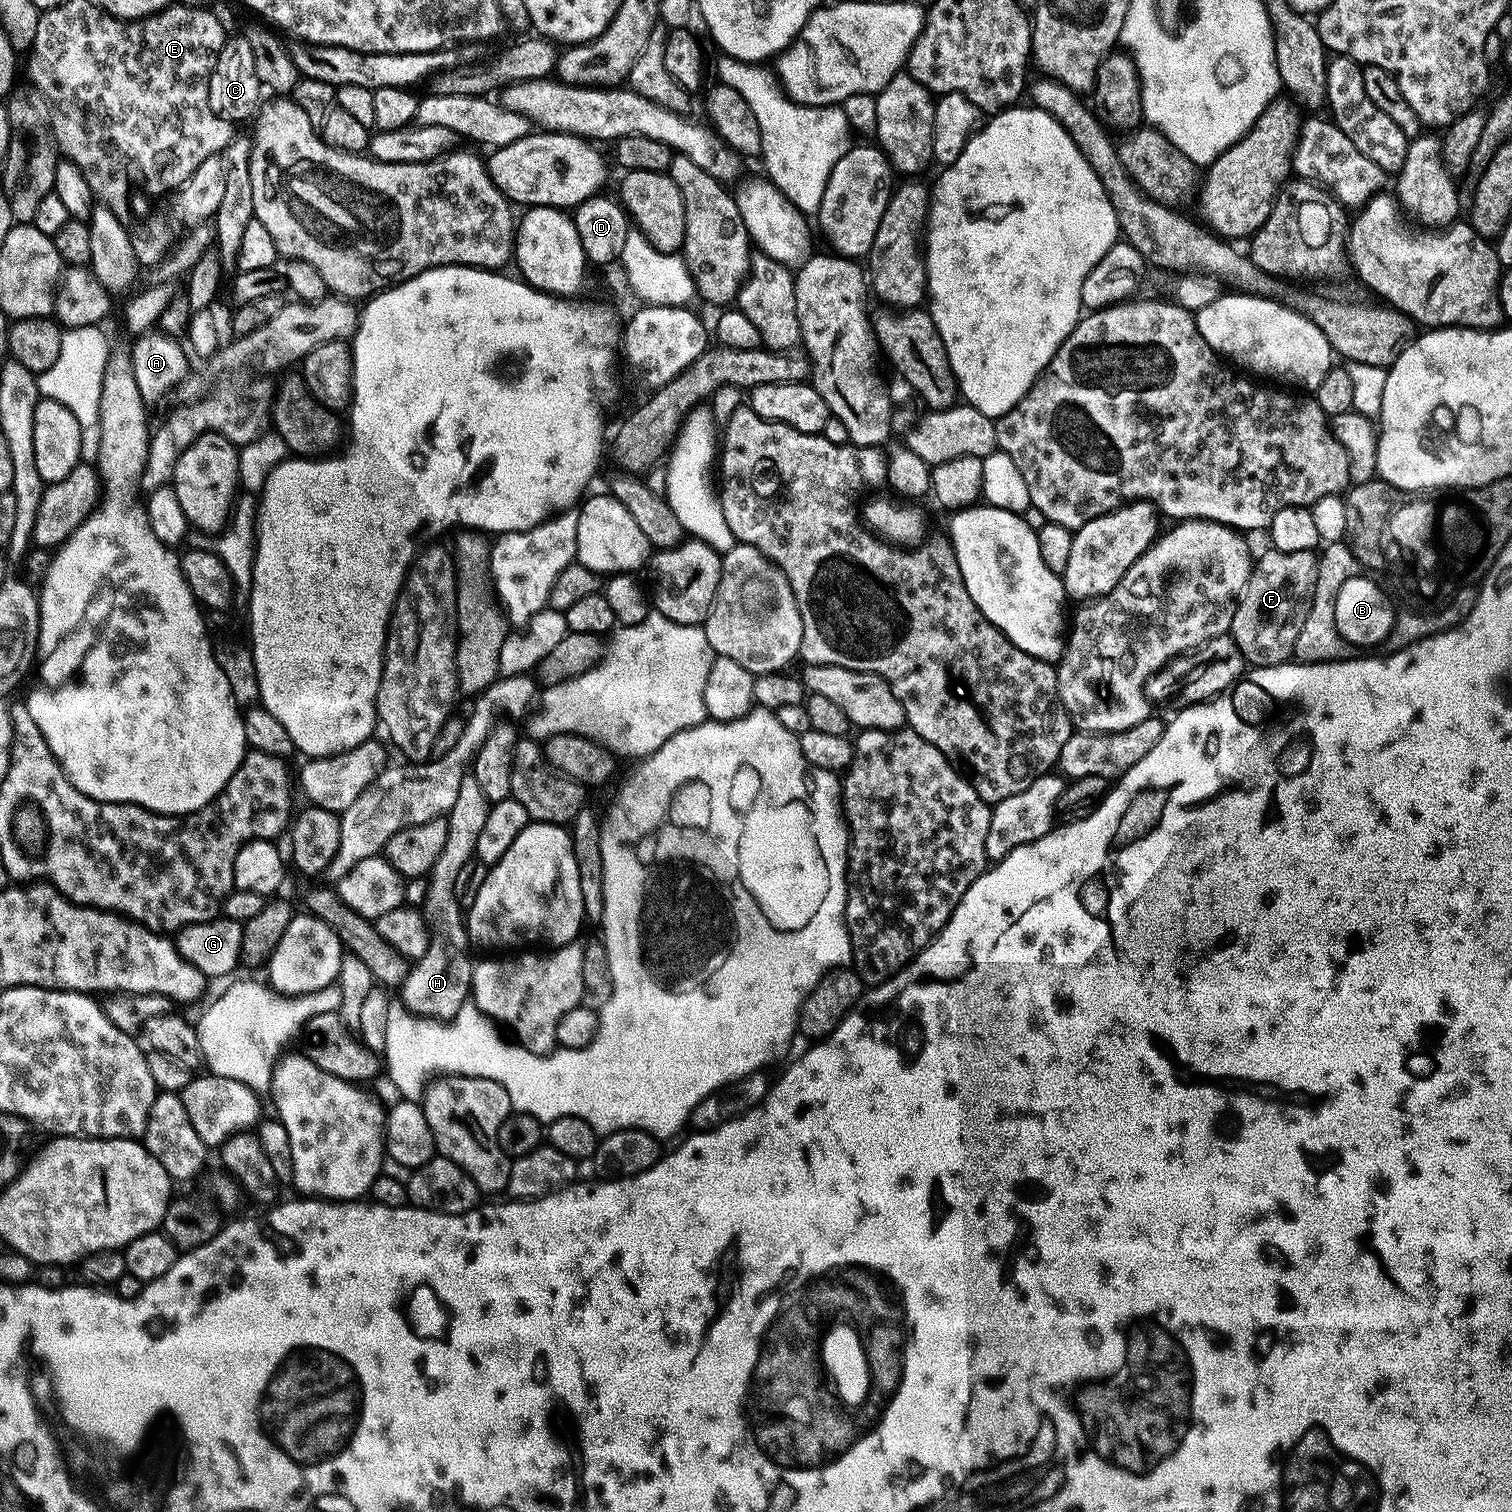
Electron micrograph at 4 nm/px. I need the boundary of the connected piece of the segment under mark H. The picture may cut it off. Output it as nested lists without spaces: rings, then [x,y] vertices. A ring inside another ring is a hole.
[[[465,774],[462,786],[458,786],[458,798],[446,817],[446,846],[442,846],[442,854],[438,854],[438,862],[434,862],[422,905],[424,920],[428,923],[426,954],[422,954],[422,958],[409,969],[408,977],[398,992],[402,1003],[416,1016],[447,1022],[469,999],[474,959],[468,953],[470,941],[466,912],[458,906],[458,898],[454,898],[454,885],[462,866],[475,857],[478,834],[486,822],[489,807],[486,794],[482,794],[482,786],[478,786],[472,775]]]

